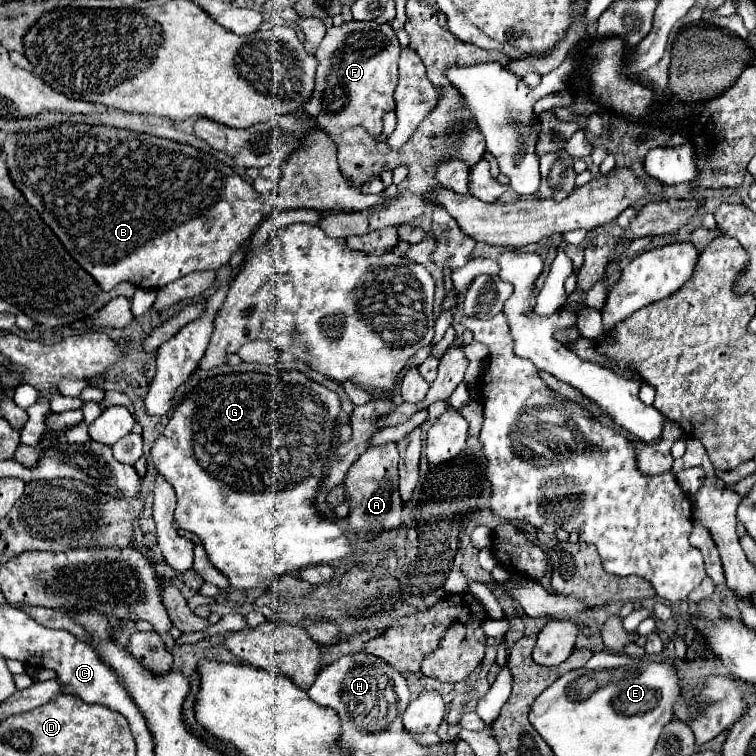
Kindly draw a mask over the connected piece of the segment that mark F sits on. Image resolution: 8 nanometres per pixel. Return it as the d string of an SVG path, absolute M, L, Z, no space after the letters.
M351 20L339 28L327 28L325 38L315 52L319 66L315 92L309 104L305 104L307 114L333 136L355 126L363 126L369 134L379 136L383 130L383 114L393 110L399 54L401 46L391 24Z

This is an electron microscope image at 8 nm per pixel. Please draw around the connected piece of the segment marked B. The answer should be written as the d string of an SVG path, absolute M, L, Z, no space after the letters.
M63 122L29 134L9 132L1 152L13 184L17 184L25 200L61 240L71 258L89 272L105 292L119 282L133 282L137 288L159 290L189 272L217 270L225 266L239 248L249 244L253 232L265 218L279 210L367 210L383 200L381 194L363 194L349 184L337 166L337 146L321 130L313 130L297 152L293 152L293 158L283 164L281 186L289 190L273 190L275 196L267 196L267 200L257 200L260 195L252 184L207 152L189 144L115 126Z

